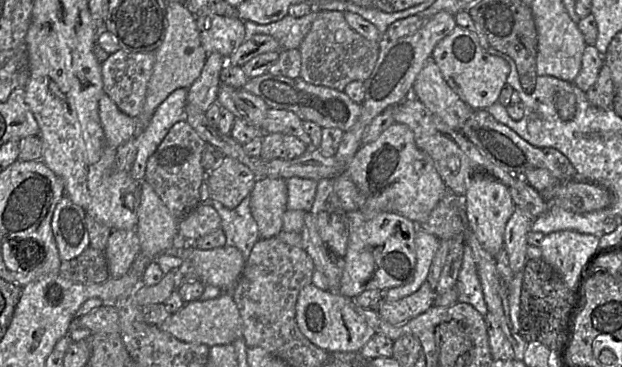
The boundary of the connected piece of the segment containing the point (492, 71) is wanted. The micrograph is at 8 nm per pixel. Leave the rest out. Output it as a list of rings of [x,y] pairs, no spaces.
[[[458,25],[436,45],[432,58],[450,88],[473,110],[487,109],[496,103],[510,73],[504,59],[489,54],[473,32]]]

